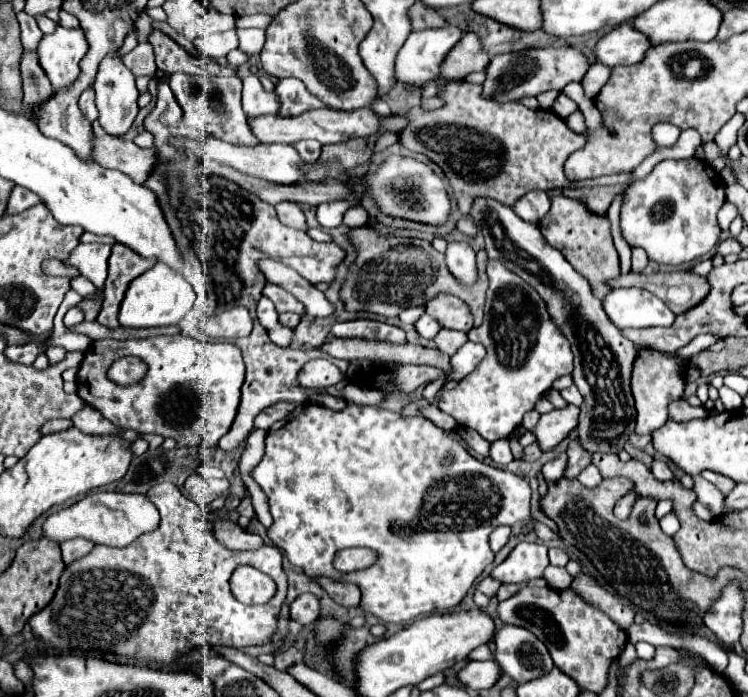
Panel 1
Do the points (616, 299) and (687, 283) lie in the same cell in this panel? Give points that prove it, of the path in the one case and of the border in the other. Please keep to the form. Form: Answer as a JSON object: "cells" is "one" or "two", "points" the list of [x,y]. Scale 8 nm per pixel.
{"cells":"two","points":[[610,289],[620,287],[647,289],[663,300],[676,315]]}

